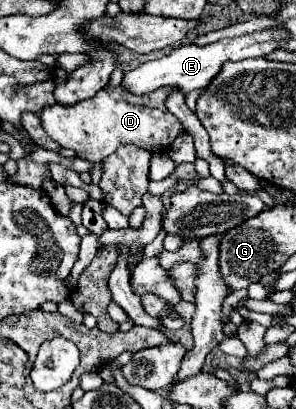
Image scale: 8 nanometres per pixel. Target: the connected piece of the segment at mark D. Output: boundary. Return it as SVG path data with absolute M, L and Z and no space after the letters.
M122 86L118 88L104 88L94 94L90 100L82 100L74 106L54 104L40 112L42 126L46 134L58 142L62 148L72 148L80 158L90 162L102 162L120 144L134 144L144 148L152 154L164 152L182 132L182 124L174 114L170 114L164 106L164 98L170 94L172 88L158 88L148 96L130 96Z

